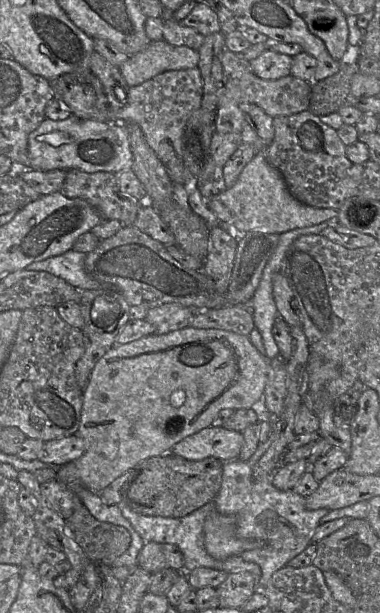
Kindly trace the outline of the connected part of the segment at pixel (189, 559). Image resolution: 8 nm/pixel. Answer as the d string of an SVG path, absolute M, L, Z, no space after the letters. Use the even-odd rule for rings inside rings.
M125 498L118 505L122 515L131 523L134 530L145 542L156 542L160 544L174 544L179 547L184 557L184 570L189 572L197 567L208 567L224 570L227 573L237 571L250 572L255 579L261 577L260 567L252 562L243 560L240 556L231 556L224 560L218 560L210 556L204 547L204 523L206 518L216 510L215 502L211 501L196 511L178 518L145 516L130 509L125 504Z

